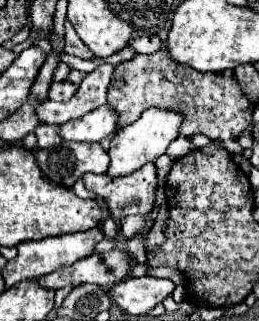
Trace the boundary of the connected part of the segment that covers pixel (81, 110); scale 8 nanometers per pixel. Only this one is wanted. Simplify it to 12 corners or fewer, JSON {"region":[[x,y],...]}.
{"region":[[114,66],[86,74],[70,102],[42,102],[38,120],[68,122],[106,102]]}

